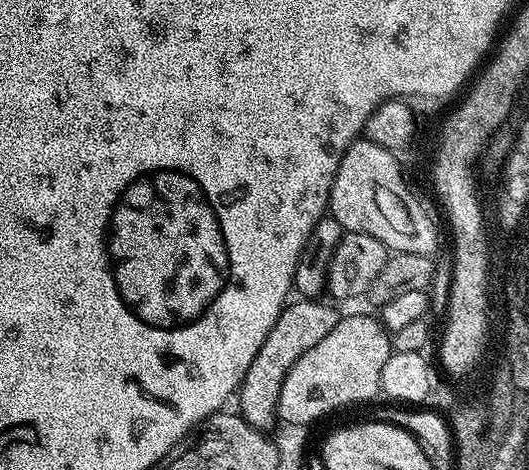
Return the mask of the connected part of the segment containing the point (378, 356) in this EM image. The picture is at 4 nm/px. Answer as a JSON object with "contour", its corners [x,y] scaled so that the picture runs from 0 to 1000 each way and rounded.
{"contour":[[[698,670],[639,677],[633,700],[550,777],[550,794],[543,794],[527,836],[526,894],[592,904],[597,891],[611,889],[635,866],[715,847],[724,777],[732,777],[737,753],[739,713],[720,694],[718,677],[705,672],[703,679]]]}

